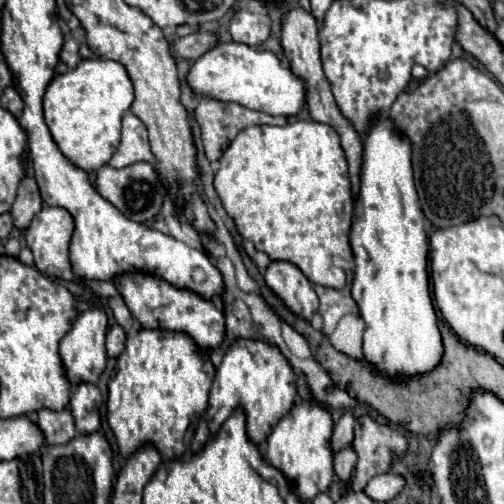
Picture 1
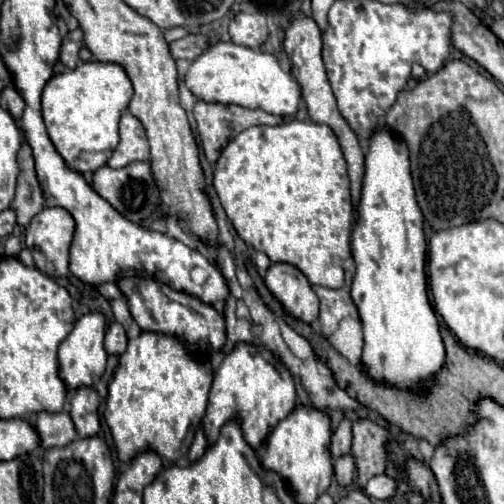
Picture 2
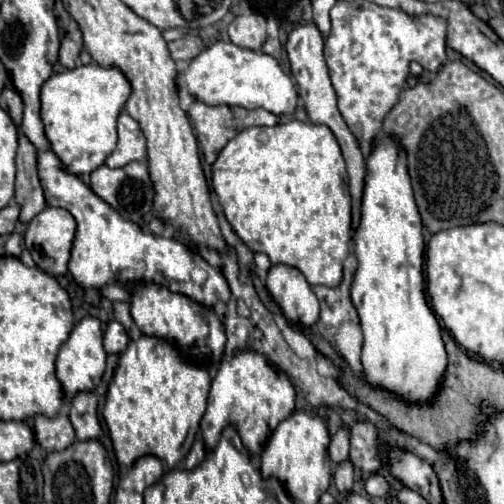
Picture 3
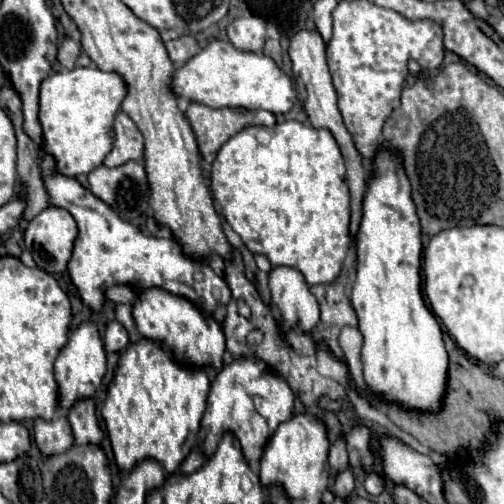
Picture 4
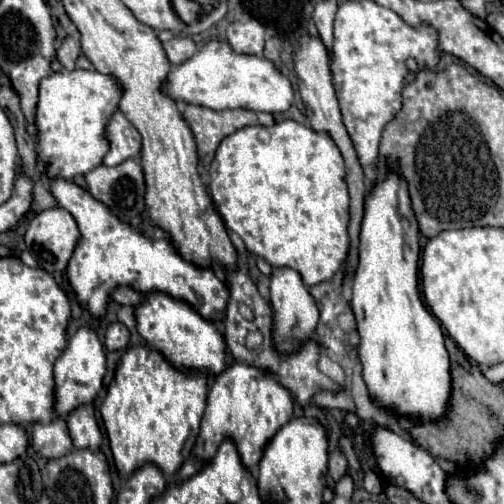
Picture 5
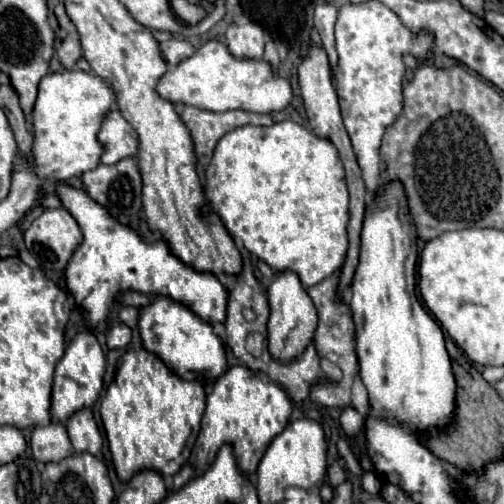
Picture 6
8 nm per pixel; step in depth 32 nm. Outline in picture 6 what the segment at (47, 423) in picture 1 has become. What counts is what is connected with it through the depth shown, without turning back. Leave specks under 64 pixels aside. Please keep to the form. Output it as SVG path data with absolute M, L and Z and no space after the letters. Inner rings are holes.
M52 422L48 426L36 426L30 438L30 448L36 460L60 460L60 456L68 456L72 452L72 444L66 432L66 426L60 422Z

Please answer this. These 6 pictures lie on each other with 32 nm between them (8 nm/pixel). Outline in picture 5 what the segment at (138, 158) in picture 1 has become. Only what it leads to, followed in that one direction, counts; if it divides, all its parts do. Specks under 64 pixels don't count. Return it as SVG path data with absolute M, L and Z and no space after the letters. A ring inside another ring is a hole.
M116 110L106 128L106 136L110 140L110 150L104 156L104 166L118 166L128 158L134 158L134 160L140 158L142 136L132 124L128 128L128 124L130 124L128 118L120 110Z

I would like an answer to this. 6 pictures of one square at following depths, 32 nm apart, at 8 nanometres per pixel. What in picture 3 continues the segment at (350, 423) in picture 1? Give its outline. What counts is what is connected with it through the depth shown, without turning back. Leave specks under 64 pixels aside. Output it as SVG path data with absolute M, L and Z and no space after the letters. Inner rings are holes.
M342 426L332 436L332 442L330 442L330 460L334 464L338 464L340 460L346 460L348 458L348 450L350 450L350 430L348 430L348 426Z

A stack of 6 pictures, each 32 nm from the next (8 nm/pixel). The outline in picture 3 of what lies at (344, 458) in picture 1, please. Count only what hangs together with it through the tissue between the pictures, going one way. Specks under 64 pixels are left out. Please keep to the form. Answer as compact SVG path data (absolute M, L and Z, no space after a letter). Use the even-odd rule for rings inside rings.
M350 458L344 460L344 462L338 462L338 464L334 466L334 482L336 482L336 488L338 488L340 492L350 492L350 490L352 490L354 466L352 466Z

